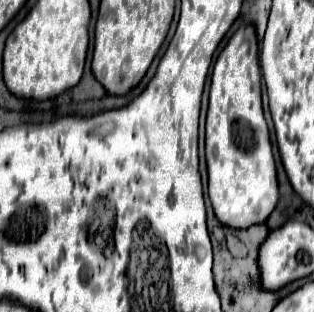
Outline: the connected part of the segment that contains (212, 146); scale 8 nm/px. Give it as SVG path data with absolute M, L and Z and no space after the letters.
M242 25L214 63L206 117L206 151L208 197L218 221L236 229L264 223L278 203L278 181L270 133L262 113L262 81L254 25Z

